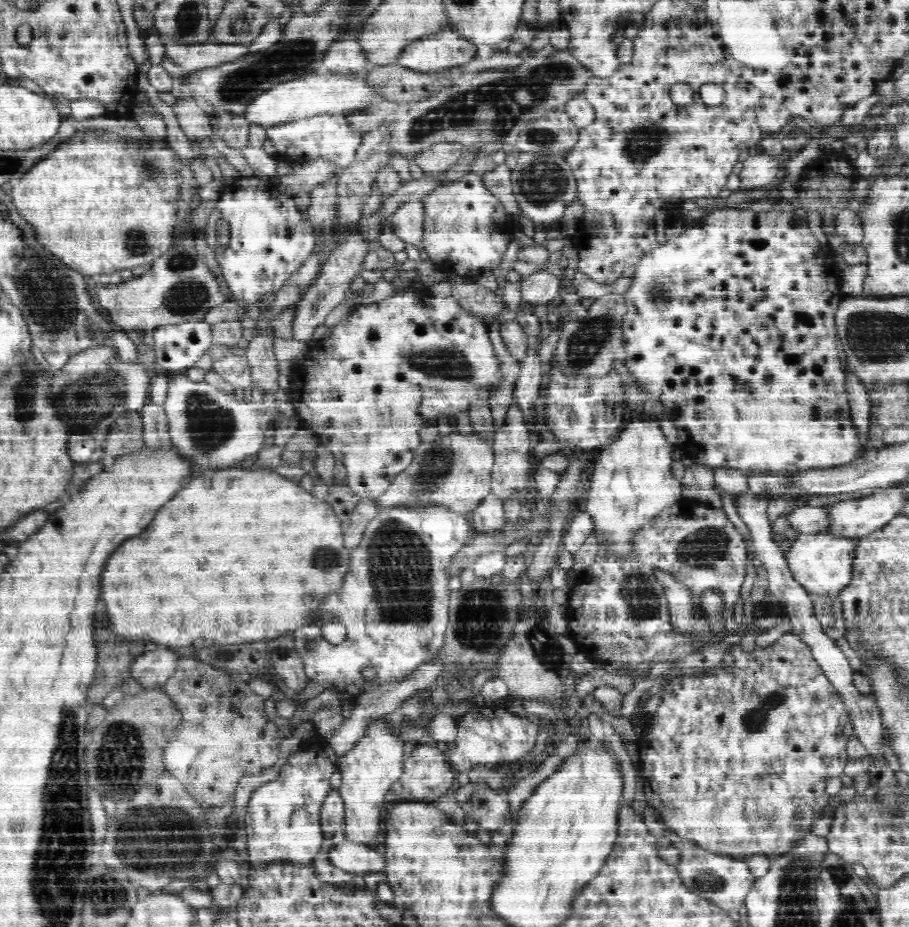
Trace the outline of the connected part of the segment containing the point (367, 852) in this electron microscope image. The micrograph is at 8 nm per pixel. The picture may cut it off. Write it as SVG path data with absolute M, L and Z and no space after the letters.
M339 836L338 838L340 844L328 850L328 860L332 866L360 878L384 870L384 858L378 852L366 848L364 844L354 844L354 842L346 842Z

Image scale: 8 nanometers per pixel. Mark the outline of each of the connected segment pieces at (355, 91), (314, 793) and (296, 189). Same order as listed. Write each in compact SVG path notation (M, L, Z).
M308 73L296 80L281 81L280 84L270 85L262 89L262 94L252 98L252 102L244 110L244 120L268 127L290 122L296 118L316 116L322 112L354 113L365 110L370 104L370 98L375 96L374 91L364 83L364 79L346 78L332 73Z
M313 742L307 744L305 749L301 749L292 754L289 760L282 766L276 780L266 782L264 786L256 788L256 792L251 794L245 812L246 840L248 840L248 854L250 866L254 870L264 870L272 864L290 864L294 868L308 868L312 866L312 860L322 848L322 830L320 830L319 814L322 803L328 793L333 789L330 781L332 776L337 776L339 758L334 751L323 742Z
M322 159L311 160L306 162L306 164L293 164L293 166L294 168L291 169L292 172L283 175L282 177L276 177L280 178L280 180L275 179L274 181L280 182L280 184L276 184L280 192L286 193L290 196L296 194L294 200L296 200L296 206L298 206L300 210L307 210L309 208L311 204L311 191L316 188L316 186L324 184L324 182L330 182L330 180L337 180L340 173L334 164Z

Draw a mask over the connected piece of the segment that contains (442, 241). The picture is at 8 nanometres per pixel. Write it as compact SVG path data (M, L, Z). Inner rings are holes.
M469 172L465 177L452 181L452 184L434 190L423 199L426 207L422 253L430 259L438 272L449 271L458 277L468 276L475 279L485 270L494 270L504 262L506 250L514 241L514 233L520 230L514 216L508 214L496 196L482 182L484 174Z

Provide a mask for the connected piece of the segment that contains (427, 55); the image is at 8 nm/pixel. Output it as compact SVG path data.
M459 29L450 32L444 30L435 35L422 37L412 41L400 54L395 62L400 63L406 68L412 70L422 70L422 72L434 72L434 70L444 70L444 68L452 68L452 66L462 66L472 62L478 55L478 44L475 41L468 40Z

